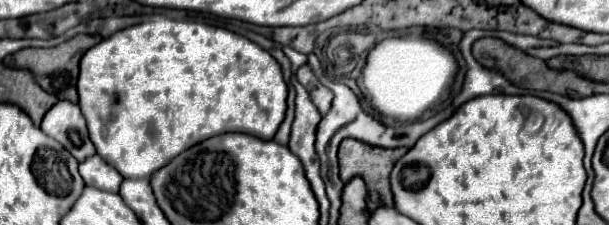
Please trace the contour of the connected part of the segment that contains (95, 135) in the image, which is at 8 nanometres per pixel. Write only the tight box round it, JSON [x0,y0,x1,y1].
[77,21,287,179]

